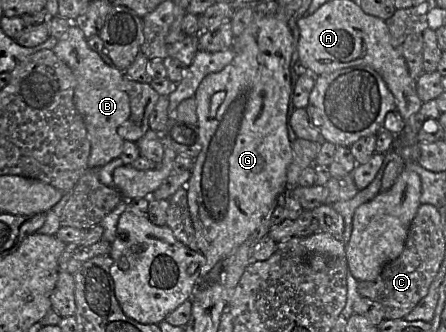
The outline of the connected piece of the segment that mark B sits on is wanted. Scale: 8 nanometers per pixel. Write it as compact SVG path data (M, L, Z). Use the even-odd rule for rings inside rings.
M71 23L52 50L70 67L76 78L74 105L84 120L90 141L88 168L100 168L120 157L123 150L124 139L118 130L130 115L129 96L122 85L123 72L107 65L101 56L92 50L83 31L74 23Z

